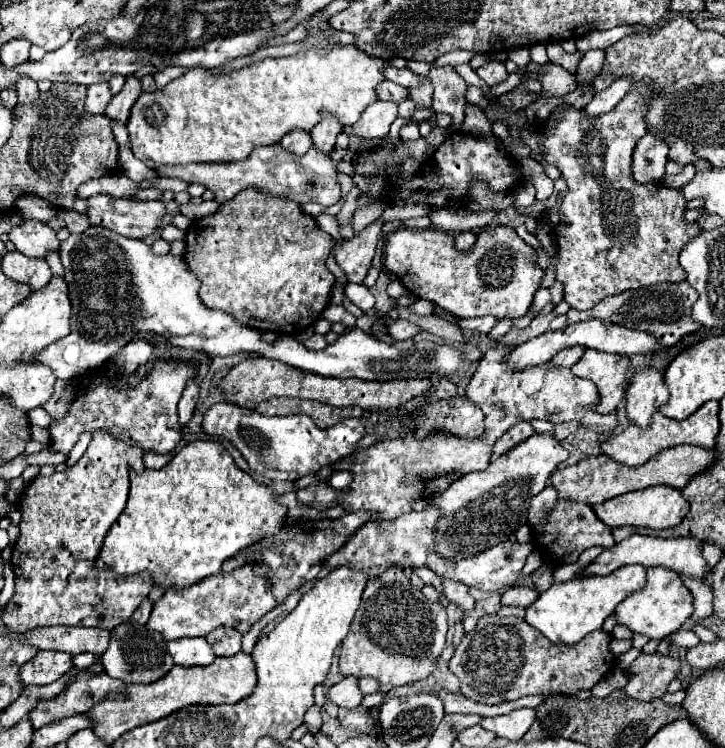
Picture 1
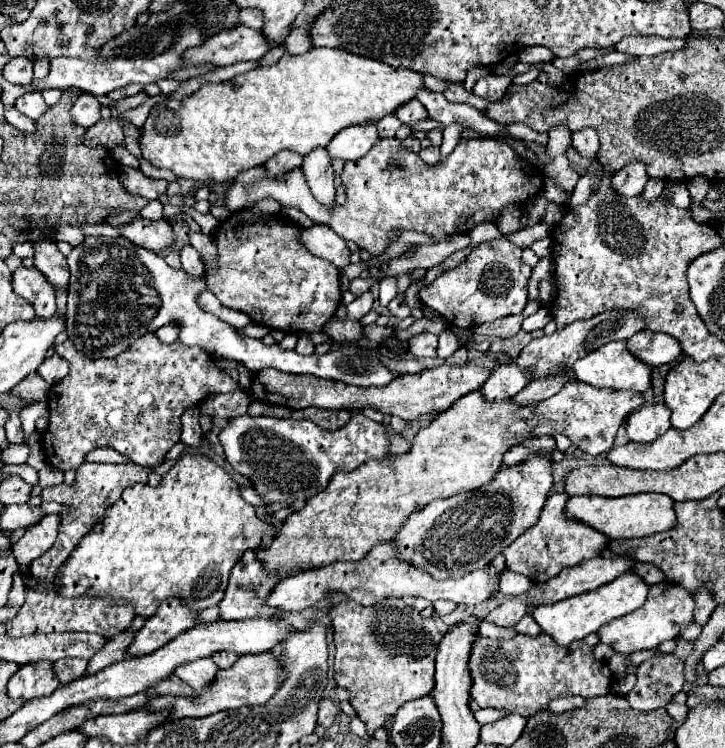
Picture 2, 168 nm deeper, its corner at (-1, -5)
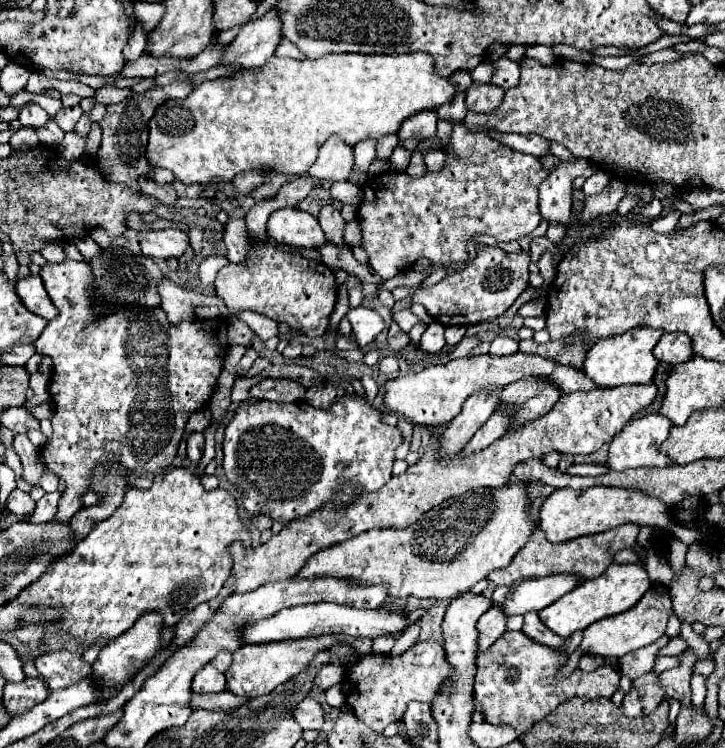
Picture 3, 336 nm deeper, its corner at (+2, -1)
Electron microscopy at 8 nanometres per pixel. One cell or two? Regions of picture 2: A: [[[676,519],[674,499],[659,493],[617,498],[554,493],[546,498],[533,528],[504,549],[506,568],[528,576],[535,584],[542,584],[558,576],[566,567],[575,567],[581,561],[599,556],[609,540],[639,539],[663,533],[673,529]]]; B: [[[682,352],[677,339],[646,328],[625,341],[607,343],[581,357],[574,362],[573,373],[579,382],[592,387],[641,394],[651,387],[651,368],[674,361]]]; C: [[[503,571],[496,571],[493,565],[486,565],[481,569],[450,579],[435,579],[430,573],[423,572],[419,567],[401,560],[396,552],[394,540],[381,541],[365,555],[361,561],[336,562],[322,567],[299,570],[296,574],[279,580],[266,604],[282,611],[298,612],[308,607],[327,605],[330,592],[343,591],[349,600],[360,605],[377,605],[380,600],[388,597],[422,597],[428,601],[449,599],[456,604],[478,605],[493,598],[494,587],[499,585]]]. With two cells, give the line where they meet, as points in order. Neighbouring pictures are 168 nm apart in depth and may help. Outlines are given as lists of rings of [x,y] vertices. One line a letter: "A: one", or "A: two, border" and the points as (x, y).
A: two, border (571, 495), (566, 502), (564, 511), (571, 518), (596, 528), (609, 539)
B: two, border (625, 341), (626, 348), (651, 367)
C: one

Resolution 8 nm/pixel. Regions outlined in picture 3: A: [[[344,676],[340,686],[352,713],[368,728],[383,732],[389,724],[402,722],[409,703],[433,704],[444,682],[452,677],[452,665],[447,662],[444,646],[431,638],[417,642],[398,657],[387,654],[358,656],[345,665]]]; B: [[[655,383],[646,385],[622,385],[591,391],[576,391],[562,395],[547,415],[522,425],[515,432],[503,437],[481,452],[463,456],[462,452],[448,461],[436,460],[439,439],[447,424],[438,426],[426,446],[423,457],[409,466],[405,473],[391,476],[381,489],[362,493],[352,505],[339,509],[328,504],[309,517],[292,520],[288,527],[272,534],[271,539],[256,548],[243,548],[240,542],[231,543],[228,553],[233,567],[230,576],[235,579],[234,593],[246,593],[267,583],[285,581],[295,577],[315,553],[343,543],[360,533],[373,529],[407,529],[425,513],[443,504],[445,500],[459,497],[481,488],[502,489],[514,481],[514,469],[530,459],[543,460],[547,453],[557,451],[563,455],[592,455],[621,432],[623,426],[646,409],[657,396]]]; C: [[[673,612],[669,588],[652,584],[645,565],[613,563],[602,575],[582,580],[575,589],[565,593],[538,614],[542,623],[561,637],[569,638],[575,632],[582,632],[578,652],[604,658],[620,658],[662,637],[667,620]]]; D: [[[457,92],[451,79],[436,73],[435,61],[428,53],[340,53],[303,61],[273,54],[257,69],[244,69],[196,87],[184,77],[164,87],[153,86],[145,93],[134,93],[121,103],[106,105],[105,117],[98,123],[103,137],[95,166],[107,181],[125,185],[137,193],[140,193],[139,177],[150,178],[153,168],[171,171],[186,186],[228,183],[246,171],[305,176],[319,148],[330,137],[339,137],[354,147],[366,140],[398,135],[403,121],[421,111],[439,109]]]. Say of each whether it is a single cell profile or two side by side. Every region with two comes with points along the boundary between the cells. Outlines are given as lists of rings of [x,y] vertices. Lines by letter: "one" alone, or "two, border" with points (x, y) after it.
A: one
B: one
C: two, border (652, 584), (634, 605), (626, 611), (591, 622), (581, 631)
D: two, border (194, 87), (185, 98), (168, 98), (152, 114), (148, 123), (145, 156), (153, 167)

